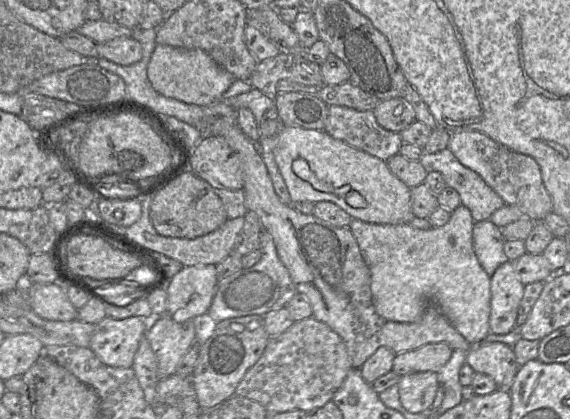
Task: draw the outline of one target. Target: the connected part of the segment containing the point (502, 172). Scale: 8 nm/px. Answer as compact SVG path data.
M479 131L451 133L448 148L461 164L476 172L505 202L516 206L534 222L553 212L552 198L546 190L540 166L530 156L508 149Z

